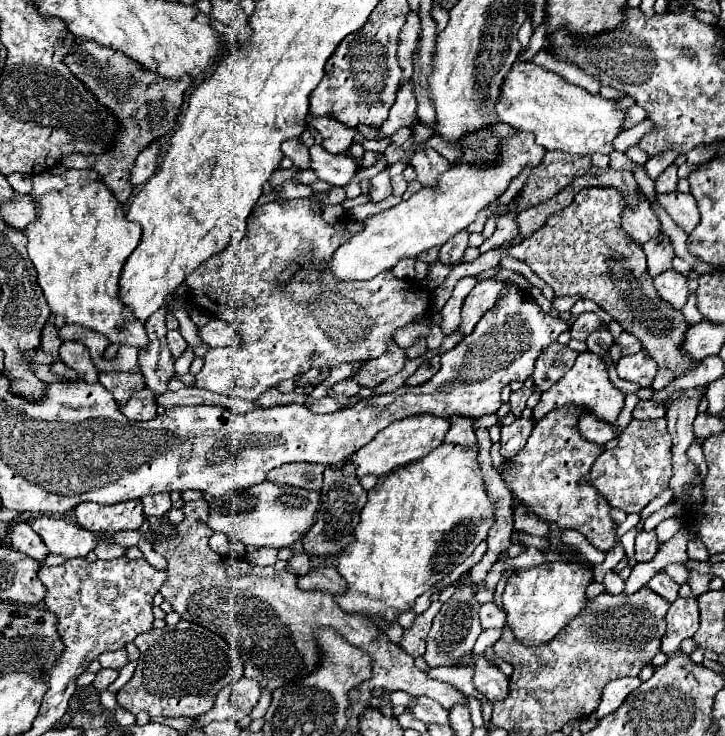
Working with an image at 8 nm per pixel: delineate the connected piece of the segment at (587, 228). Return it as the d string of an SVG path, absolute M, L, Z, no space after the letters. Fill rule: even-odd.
M583 188L565 210L549 216L545 224L521 244L489 250L469 264L463 262L453 266L447 280L431 294L433 310L439 312L445 306L459 278L481 274L497 266L501 256L507 254L529 264L531 270L547 286L551 286L557 296L579 294L581 298L593 300L607 314L611 314L625 332L637 336L643 342L643 348L657 360L661 368L667 366L675 370L675 374L685 372L687 368L697 364L679 352L687 322L681 312L659 300L653 288L653 278L647 274L643 248L633 240L629 232L623 230L621 218L625 208L627 204L617 188Z

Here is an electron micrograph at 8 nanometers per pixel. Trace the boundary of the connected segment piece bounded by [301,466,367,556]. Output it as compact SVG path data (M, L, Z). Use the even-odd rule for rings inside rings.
M329 466L325 470L323 478L323 488L321 488L321 508L317 512L313 528L303 536L303 548L309 556L323 556L323 554L339 554L349 542L351 542L351 532L359 522L361 508L367 502L367 492L359 484L355 476L343 474L339 468Z

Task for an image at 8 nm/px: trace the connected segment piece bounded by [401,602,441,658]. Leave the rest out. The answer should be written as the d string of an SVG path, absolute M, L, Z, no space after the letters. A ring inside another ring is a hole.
M433 602L433 604L429 606L429 610L423 612L423 614L419 614L419 616L415 618L413 626L403 632L401 648L403 648L405 652L409 652L413 658L415 658L415 656L423 656L427 630L431 628L431 622L433 622L435 614L439 612L439 608L441 608L441 602Z

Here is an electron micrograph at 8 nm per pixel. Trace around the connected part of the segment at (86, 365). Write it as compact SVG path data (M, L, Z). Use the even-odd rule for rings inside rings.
M63 342L59 348L59 358L79 374L83 382L97 382L97 368L91 362L89 350L83 342Z

